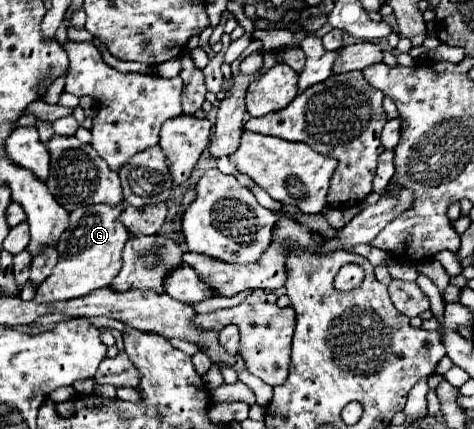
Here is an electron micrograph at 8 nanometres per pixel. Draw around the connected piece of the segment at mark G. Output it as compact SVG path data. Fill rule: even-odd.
M125 202L117 206L93 204L81 206L69 214L69 228L61 234L57 242L59 262L55 264L51 276L37 286L35 300L39 304L79 298L111 284L111 280L121 270L121 250L129 238L127 228L119 222L119 214L123 212L123 208Z

